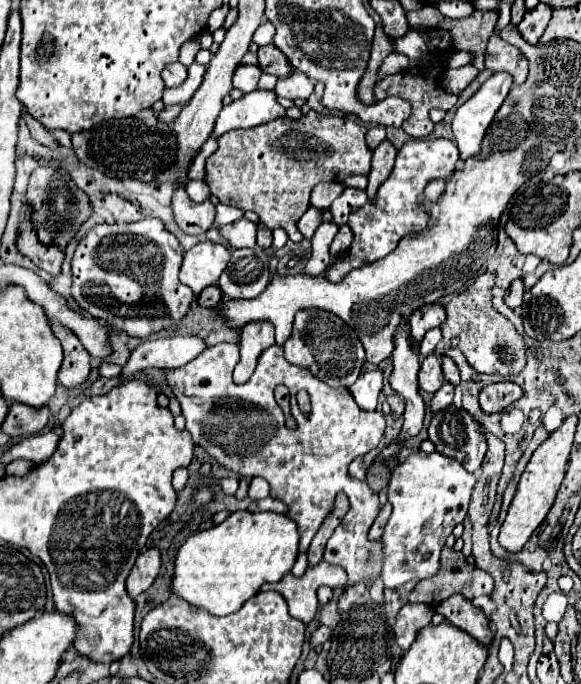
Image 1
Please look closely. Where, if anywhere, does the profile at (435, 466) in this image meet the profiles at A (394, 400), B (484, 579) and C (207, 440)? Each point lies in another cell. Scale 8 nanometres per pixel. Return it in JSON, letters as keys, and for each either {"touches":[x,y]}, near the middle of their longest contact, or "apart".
{"A":"apart","B":{"touches":[437,572]},"C":{"touches":[383,556]}}

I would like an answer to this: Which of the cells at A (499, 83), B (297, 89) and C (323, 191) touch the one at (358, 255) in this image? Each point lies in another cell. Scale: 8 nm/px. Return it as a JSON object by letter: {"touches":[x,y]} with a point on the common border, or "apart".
{"A":{"touches":[457,149]},"B":"apart","C":"apart"}

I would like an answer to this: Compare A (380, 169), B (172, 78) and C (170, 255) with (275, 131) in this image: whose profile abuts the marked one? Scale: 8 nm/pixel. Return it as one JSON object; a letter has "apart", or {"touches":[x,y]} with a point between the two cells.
{"A":{"touches":[370,163]},"B":"apart","C":"apart"}

